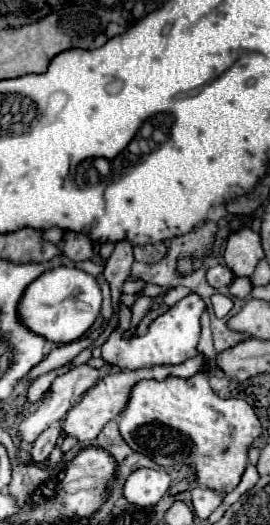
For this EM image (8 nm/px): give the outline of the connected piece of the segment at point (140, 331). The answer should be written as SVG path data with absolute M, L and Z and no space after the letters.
M163 305L157 310L151 311L150 313L146 314L142 320L138 323L135 335L143 336L147 332L148 325L155 320L158 316L164 314L169 309L168 306Z

